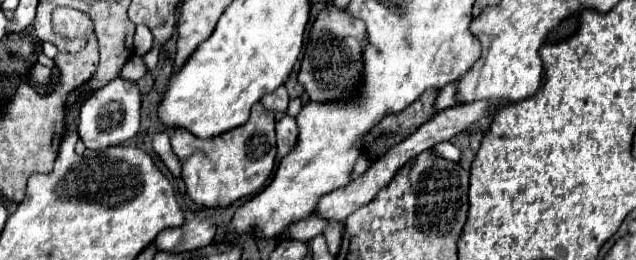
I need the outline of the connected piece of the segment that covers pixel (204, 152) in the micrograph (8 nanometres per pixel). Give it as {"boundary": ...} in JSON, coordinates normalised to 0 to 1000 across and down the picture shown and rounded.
{"boundary":[[[412,396],[396,412],[393,458],[333,535],[314,535],[292,496],[277,496],[270,519],[270,573],[286,619],[289,704],[296,719],[296,750],[324,796],[355,796],[387,750],[406,735],[431,650],[434,612],[434,519],[431,519],[434,442],[431,427],[415,419]]]}

